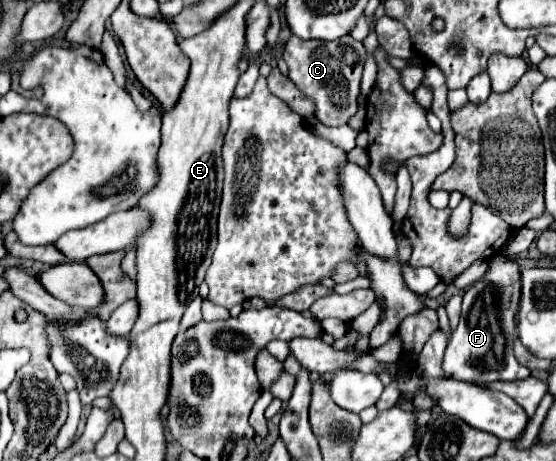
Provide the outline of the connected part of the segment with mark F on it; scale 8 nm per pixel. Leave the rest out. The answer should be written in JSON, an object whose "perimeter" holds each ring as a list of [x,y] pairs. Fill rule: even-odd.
{"perimeter":[[[496,257],[490,263],[490,271],[484,279],[474,283],[464,293],[462,317],[452,333],[442,371],[448,379],[468,381],[468,383],[494,383],[494,381],[516,381],[530,375],[530,369],[520,365],[512,351],[514,339],[514,311],[520,299],[520,271],[510,259]]]}

